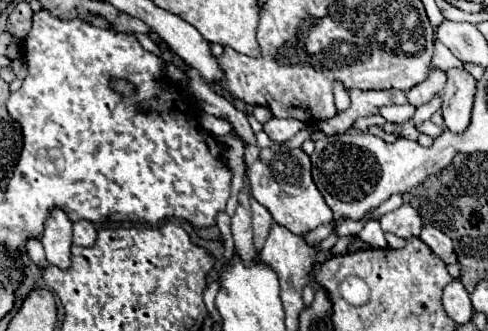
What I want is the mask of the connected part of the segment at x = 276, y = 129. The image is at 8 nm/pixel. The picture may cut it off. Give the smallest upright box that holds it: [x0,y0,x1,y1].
[263,118,305,142]

